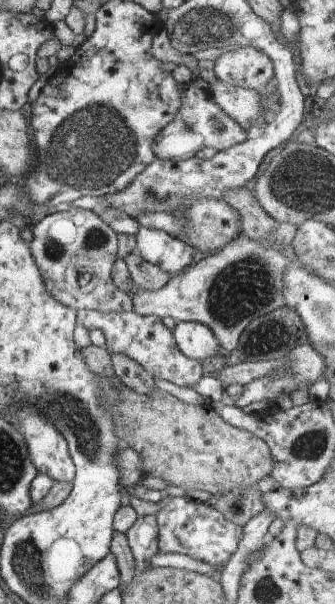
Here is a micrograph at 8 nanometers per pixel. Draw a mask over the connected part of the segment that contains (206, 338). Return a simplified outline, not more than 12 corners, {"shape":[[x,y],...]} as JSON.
{"shape":[[199,322],[172,329],[188,357],[211,359],[222,351],[217,336]]}

